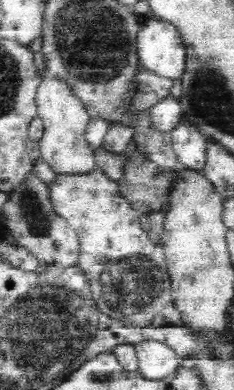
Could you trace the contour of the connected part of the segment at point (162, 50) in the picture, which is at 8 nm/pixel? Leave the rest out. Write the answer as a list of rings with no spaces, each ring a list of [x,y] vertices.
[[[154,16],[141,17],[135,50],[139,65],[170,81],[181,79],[186,62],[186,47],[178,30]]]

